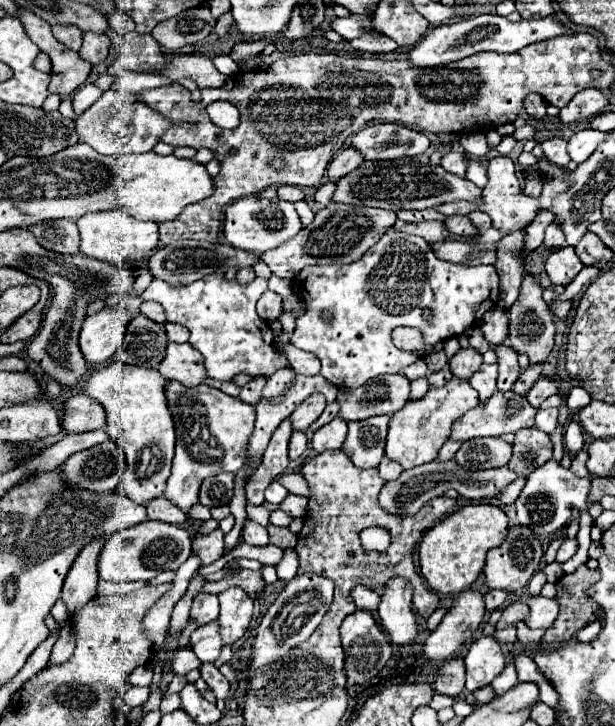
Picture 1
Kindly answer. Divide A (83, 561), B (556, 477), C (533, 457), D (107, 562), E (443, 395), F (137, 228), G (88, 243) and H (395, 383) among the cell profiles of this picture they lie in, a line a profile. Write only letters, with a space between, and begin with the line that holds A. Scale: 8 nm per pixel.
A
B
C
D
E
F G
H

